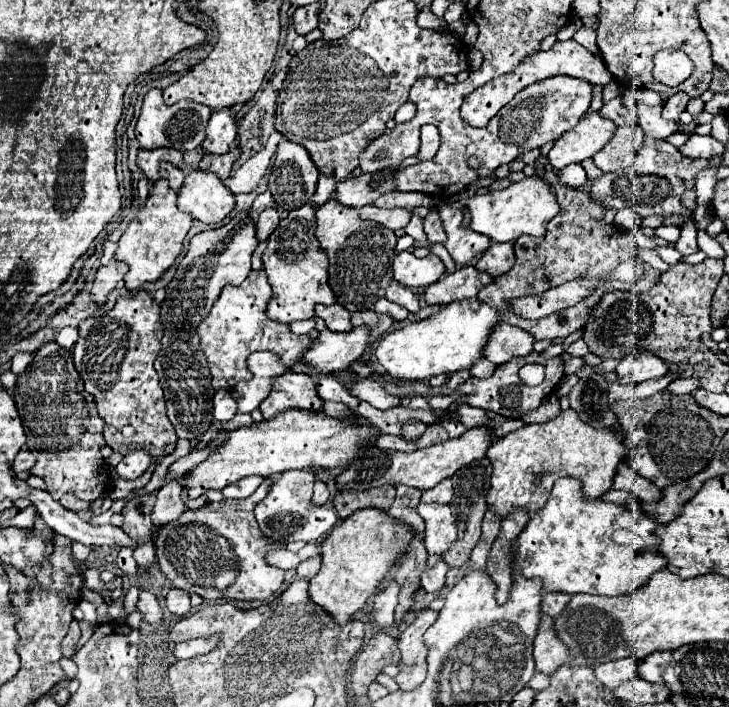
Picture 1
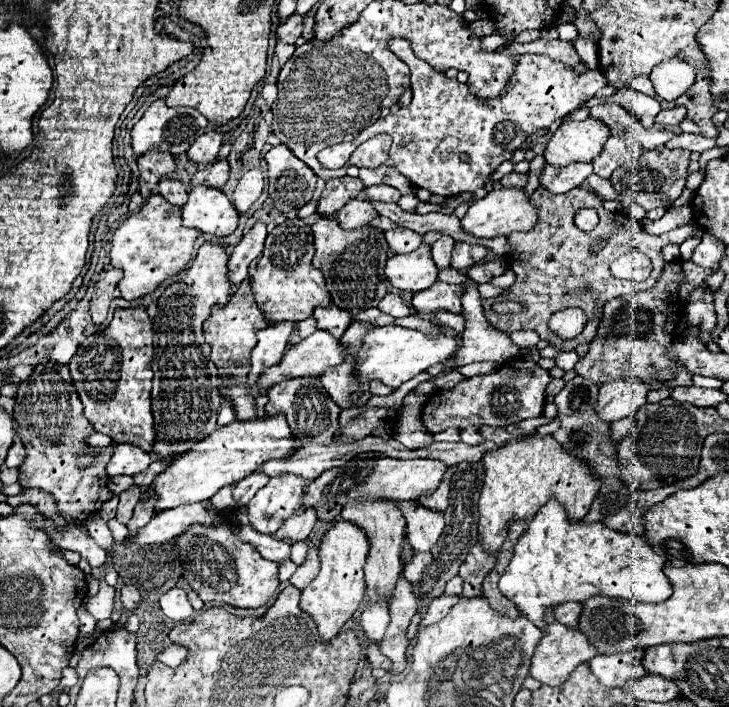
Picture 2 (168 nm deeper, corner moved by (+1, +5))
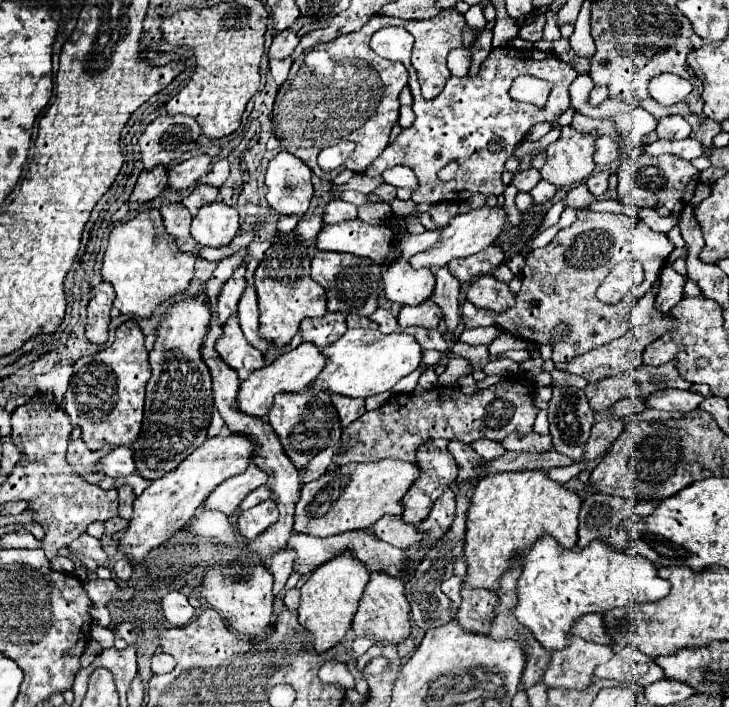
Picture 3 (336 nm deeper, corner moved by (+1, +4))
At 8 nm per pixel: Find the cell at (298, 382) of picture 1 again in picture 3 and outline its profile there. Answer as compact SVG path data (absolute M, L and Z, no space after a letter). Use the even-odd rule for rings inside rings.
M305 389L303 393L279 393L269 411L269 423L279 435L285 453L317 453L341 439L341 423L329 393L313 393L313 389Z

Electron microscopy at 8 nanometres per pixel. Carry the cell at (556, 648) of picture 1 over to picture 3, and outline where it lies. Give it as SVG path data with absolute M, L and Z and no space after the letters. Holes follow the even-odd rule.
M569 635L565 649L551 651L549 669L543 683L553 689L585 689L591 683L593 669L613 657L613 645L599 645Z

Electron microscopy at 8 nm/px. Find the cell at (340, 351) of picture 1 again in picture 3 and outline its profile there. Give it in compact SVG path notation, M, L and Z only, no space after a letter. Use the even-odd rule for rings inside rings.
M301 343L297 349L291 349L287 353L283 353L281 357L277 357L271 365L257 369L251 373L251 377L247 381L241 383L239 389L239 409L243 413L249 413L253 417L263 417L265 413L269 413L271 405L273 405L273 397L281 391L303 391L305 387L309 387L317 375L321 373L321 369L325 367L325 355L313 347L311 343Z

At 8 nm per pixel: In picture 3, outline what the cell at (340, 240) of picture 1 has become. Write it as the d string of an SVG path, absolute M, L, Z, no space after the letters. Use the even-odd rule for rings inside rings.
M321 249L315 251L313 265L311 265L311 277L325 287L327 291L327 309L339 311L339 313L355 313L369 317L379 305L379 285L381 285L381 265L373 265L373 261L365 261L361 257L353 257L351 253L321 253Z

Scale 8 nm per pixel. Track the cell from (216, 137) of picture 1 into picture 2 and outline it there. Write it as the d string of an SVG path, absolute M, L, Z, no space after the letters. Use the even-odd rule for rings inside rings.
M205 132L203 136L199 136L193 146L187 150L187 156L193 164L211 164L217 158L217 152L221 148L221 134L217 132Z

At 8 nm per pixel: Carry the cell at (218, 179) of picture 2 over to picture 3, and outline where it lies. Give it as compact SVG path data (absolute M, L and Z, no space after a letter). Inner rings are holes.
M197 183L195 189L191 191L191 195L185 197L181 203L191 211L191 215L195 215L201 205L213 203L217 199L217 195L219 195L219 189L217 187L207 185L207 183Z

